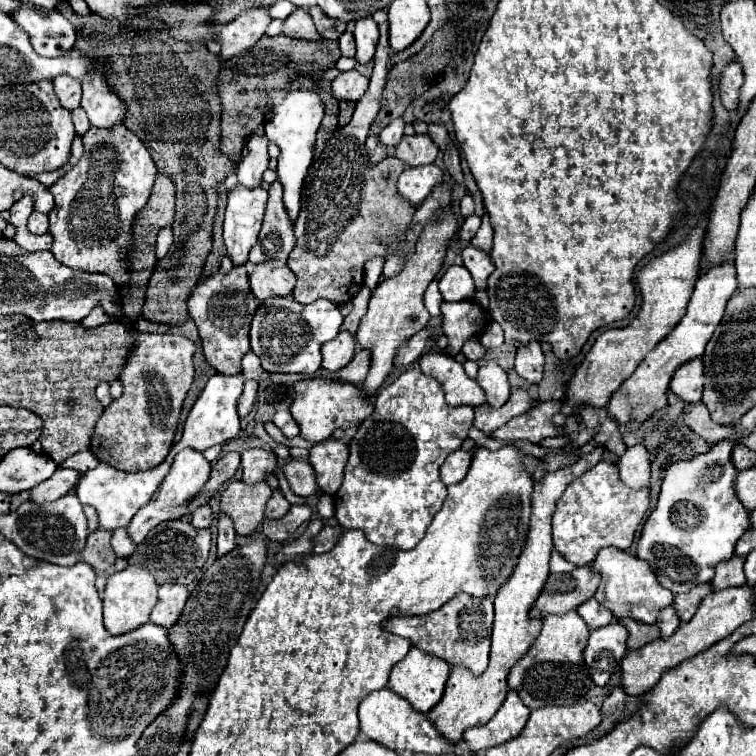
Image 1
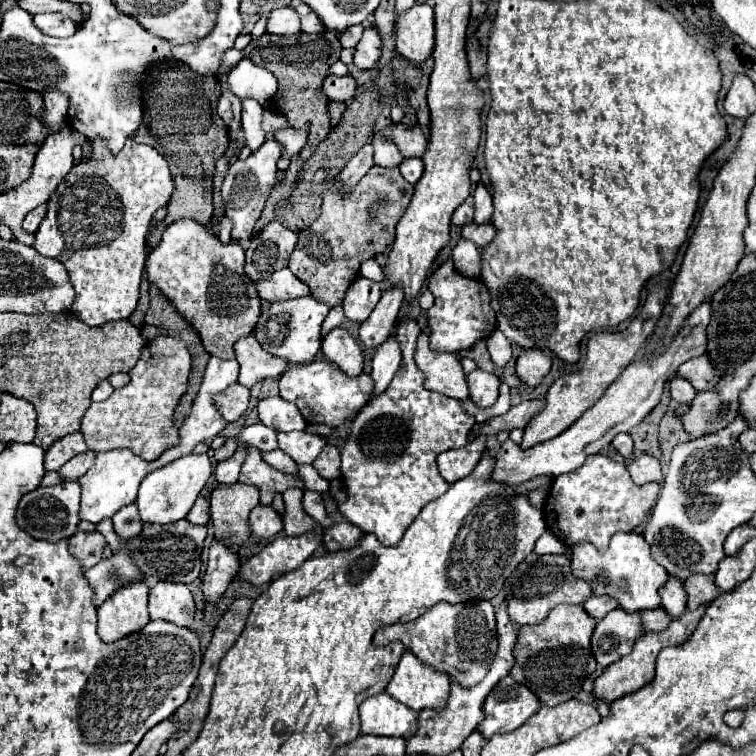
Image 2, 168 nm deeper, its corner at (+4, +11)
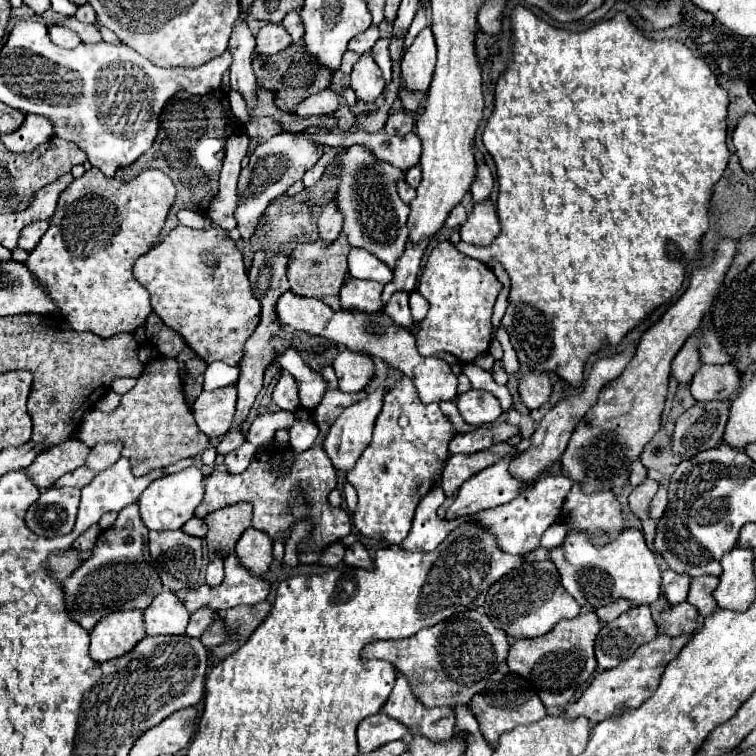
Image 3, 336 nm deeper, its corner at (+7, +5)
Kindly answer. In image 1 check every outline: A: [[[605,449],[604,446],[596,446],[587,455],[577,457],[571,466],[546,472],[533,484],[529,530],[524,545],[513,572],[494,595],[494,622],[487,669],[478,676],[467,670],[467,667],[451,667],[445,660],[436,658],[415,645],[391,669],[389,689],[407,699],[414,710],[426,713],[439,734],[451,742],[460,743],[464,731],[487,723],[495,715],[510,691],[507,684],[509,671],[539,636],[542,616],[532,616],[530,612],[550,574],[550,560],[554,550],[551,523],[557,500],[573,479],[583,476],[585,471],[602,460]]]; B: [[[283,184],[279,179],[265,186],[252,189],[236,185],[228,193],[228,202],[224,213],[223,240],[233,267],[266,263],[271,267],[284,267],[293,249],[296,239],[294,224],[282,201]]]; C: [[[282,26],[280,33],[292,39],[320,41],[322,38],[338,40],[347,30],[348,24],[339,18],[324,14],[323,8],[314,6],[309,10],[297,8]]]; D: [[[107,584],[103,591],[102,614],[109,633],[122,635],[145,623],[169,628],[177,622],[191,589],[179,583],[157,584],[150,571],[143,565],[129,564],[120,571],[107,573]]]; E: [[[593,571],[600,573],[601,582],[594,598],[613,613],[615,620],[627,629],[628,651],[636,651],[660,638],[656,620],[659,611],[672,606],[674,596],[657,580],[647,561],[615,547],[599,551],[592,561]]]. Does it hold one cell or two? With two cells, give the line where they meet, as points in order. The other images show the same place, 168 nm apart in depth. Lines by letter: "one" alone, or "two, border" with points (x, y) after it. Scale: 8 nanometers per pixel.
A: two, border (451, 667), (440, 699), (426, 713)
B: two, border (266, 186), (265, 208), (256, 242), (247, 255), (249, 263)
C: two, border (308, 10), (316, 31), (322, 37)
D: two, border (158, 584), (156, 601), (149, 614), (150, 621)
E: two, border (617, 620), (622, 617), (629, 617), (648, 624), (655, 624)

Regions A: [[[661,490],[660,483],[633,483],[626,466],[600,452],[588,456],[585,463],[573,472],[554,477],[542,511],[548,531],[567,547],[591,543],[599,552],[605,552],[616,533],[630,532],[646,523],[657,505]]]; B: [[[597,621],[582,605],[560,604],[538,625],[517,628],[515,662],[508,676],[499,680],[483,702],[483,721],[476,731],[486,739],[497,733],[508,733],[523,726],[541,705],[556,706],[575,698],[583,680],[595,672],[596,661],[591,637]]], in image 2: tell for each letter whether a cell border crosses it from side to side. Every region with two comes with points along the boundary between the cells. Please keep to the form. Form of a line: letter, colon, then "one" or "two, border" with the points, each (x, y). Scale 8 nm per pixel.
A: one
B: two, border (509, 675), (518, 683), (526, 685), (538, 697), (541, 704)

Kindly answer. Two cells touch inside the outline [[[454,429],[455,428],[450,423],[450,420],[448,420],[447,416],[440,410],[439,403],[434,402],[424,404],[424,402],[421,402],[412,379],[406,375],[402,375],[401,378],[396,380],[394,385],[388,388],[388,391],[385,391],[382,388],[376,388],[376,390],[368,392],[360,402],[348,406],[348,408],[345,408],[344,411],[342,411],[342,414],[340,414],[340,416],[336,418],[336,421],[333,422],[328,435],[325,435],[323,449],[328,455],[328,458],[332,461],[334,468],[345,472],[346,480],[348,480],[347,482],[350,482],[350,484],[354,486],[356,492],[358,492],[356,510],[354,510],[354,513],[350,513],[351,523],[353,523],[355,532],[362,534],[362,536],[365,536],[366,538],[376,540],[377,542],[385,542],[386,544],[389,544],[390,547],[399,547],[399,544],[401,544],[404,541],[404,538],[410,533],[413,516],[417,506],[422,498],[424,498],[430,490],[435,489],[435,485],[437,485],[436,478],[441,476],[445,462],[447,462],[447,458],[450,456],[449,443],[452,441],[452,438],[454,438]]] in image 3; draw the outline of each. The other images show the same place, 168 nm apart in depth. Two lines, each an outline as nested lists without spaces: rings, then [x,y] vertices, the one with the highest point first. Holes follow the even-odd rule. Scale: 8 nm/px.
[[[402,375],[401,378],[394,382],[394,385],[388,388],[388,391],[385,391],[382,411],[380,411],[380,414],[376,417],[376,423],[373,428],[372,441],[364,448],[363,454],[361,454],[360,458],[357,459],[354,467],[348,469],[348,473],[346,473],[347,482],[350,482],[350,484],[354,486],[356,492],[358,492],[356,510],[354,510],[354,513],[350,513],[351,523],[353,523],[355,532],[362,534],[362,536],[365,536],[366,538],[376,540],[377,542],[385,542],[386,544],[389,544],[390,547],[399,547],[399,544],[401,544],[404,541],[404,538],[406,538],[410,533],[413,516],[417,506],[421,502],[422,498],[424,498],[430,490],[435,489],[435,485],[437,485],[436,478],[441,476],[445,462],[447,462],[447,458],[450,456],[449,443],[452,441],[452,438],[454,438],[454,429],[455,428],[450,423],[450,420],[448,420],[447,416],[445,416],[442,410],[440,410],[439,403],[434,402],[424,404],[424,402],[421,402],[420,397],[418,397],[416,387],[409,376]]]
[[[376,388],[376,390],[368,392],[360,402],[345,408],[333,422],[328,435],[324,437],[323,449],[337,470],[348,473],[348,469],[354,467],[357,459],[363,454],[364,448],[372,441],[373,428],[376,417],[382,411],[384,396],[385,390],[382,388]]]

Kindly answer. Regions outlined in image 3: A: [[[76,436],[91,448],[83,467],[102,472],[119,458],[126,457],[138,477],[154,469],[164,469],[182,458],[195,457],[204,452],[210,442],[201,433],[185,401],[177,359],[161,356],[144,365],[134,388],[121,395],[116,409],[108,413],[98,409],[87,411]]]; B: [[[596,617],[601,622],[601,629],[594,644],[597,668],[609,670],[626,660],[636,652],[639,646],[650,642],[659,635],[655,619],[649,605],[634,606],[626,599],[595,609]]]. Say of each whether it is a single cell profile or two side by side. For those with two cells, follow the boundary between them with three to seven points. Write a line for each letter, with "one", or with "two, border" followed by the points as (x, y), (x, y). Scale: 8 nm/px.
A: two, border (91, 448), (96, 443), (102, 441), (116, 441), (121, 444), (121, 456)
B: two, border (631, 607), (609, 622), (602, 624)

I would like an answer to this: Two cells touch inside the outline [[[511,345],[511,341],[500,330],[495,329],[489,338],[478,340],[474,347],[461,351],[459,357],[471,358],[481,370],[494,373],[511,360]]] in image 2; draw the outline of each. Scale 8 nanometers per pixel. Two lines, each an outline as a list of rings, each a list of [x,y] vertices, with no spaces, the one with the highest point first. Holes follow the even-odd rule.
[[[495,329],[493,334],[486,338],[486,345],[491,356],[491,361],[495,364],[496,369],[505,367],[511,360],[512,343],[500,330]]]
[[[486,339],[478,340],[478,343],[474,344],[474,347],[461,351],[459,357],[471,358],[481,370],[492,373],[496,372],[496,366],[493,364],[493,361],[491,361],[491,356],[489,355]]]

